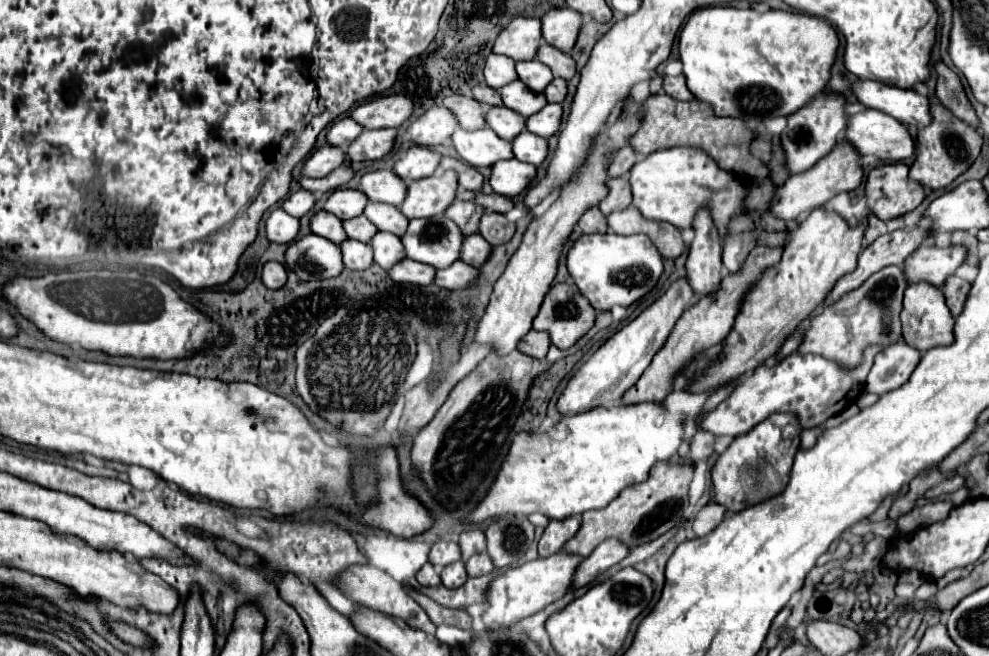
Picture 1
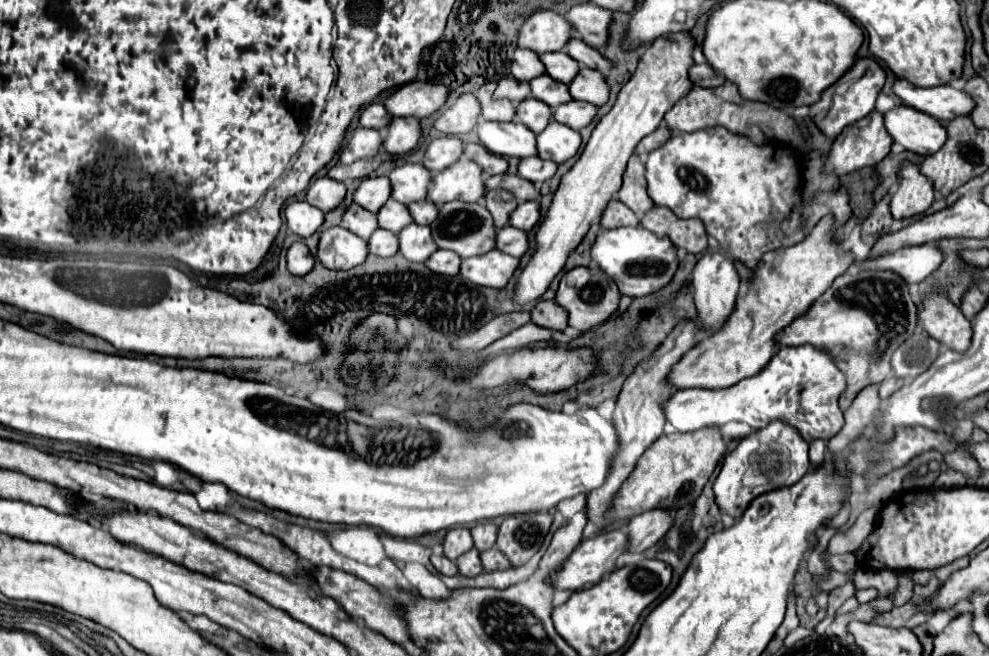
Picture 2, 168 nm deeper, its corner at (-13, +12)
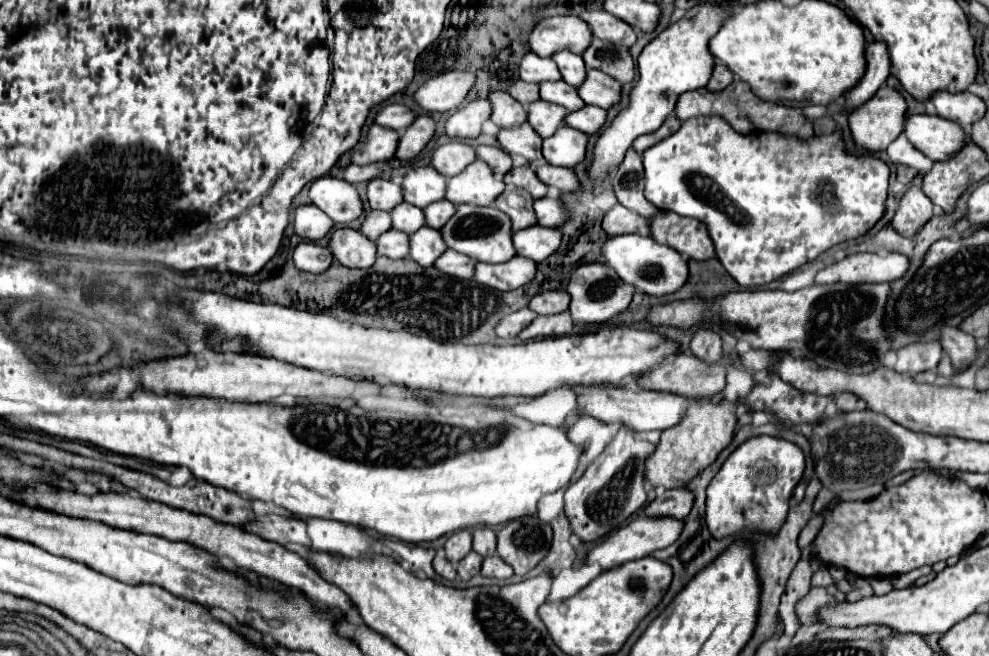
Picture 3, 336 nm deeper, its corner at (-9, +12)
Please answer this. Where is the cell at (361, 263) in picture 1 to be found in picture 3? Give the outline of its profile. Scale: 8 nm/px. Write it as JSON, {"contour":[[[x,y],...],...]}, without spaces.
{"contour":[[[399,230],[383,232],[383,236],[379,236],[375,240],[375,244],[377,244],[377,254],[379,256],[399,260],[399,258],[405,258],[409,254],[409,236],[399,232]]]}

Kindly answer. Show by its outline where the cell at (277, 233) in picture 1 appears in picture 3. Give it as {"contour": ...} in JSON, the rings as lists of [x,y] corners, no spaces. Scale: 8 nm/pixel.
{"contour":[[[313,204],[299,206],[295,210],[295,234],[307,238],[311,242],[323,238],[333,226],[333,220],[327,218],[325,212],[315,208]]]}

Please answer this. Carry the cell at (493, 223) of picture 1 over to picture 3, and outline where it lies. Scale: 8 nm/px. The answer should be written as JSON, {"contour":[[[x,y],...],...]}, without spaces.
{"contour":[[[539,198],[533,202],[533,210],[537,214],[537,224],[539,226],[549,226],[549,228],[557,228],[567,220],[567,212],[561,206],[559,198]]]}

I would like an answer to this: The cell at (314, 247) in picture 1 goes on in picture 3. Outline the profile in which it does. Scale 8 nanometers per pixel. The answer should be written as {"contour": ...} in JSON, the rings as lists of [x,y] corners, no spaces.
{"contour":[[[339,228],[331,234],[329,250],[333,260],[341,262],[347,268],[371,268],[377,258],[375,244],[357,230]]]}

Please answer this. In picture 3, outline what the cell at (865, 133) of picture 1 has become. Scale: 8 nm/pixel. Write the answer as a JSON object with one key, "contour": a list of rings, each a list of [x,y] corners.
{"contour":[[[931,114],[907,116],[903,134],[919,152],[923,152],[933,162],[951,158],[951,154],[959,152],[967,142],[965,130],[959,124]]]}

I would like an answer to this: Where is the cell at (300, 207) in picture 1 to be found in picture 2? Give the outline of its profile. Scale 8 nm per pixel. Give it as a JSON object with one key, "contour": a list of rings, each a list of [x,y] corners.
{"contour":[[[323,176],[323,178],[317,178],[315,182],[311,182],[305,200],[309,204],[317,206],[323,212],[331,212],[343,202],[345,192],[347,190],[345,190],[343,182],[337,182],[333,178],[329,178],[329,176]]]}

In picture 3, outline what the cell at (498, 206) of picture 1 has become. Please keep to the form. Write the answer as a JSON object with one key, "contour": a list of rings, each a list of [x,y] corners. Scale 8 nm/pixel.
{"contour":[[[523,164],[523,166],[519,166],[519,168],[513,168],[509,174],[507,174],[507,178],[505,178],[507,182],[511,182],[511,184],[515,184],[517,188],[523,188],[523,190],[527,190],[529,194],[531,194],[531,198],[543,198],[545,194],[547,194],[547,186],[535,176],[535,170],[529,166],[529,164]]]}

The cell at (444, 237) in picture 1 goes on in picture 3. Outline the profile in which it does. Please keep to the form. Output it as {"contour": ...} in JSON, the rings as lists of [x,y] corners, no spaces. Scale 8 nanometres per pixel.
{"contour":[[[459,204],[455,216],[439,230],[447,248],[453,248],[461,254],[471,256],[477,262],[507,262],[515,256],[515,248],[511,244],[511,220],[507,214],[497,210],[495,206],[473,206]]]}

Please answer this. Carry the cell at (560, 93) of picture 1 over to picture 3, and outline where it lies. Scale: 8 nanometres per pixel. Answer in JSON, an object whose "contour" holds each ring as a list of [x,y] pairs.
{"contour":[[[587,70],[587,76],[577,92],[585,104],[595,104],[607,110],[619,102],[621,84],[601,70]]]}

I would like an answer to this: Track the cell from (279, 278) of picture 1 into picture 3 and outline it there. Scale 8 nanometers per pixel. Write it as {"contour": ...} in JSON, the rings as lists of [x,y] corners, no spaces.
{"contour":[[[301,242],[295,248],[293,262],[303,272],[319,274],[319,272],[325,272],[331,266],[333,256],[331,256],[331,252],[327,252],[327,248],[321,248],[313,242]]]}

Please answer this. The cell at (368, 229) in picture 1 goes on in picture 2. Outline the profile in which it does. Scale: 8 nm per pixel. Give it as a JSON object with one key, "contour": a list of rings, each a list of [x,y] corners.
{"contour":[[[393,198],[387,200],[387,204],[379,210],[377,218],[379,218],[379,226],[381,226],[381,228],[391,230],[391,232],[395,232],[395,234],[401,232],[405,226],[409,226],[409,224],[413,222],[409,208],[407,208],[405,204],[393,200]]]}

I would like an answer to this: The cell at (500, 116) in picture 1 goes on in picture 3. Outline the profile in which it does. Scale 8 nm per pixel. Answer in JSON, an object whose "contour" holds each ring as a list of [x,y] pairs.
{"contour":[[[535,100],[535,102],[529,104],[527,122],[533,126],[533,130],[541,138],[549,138],[559,128],[559,124],[563,122],[565,114],[567,114],[567,110],[563,106],[559,106],[559,104]]]}

